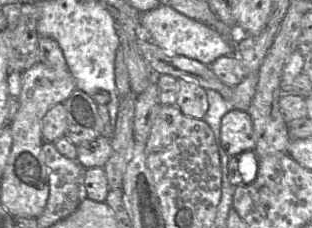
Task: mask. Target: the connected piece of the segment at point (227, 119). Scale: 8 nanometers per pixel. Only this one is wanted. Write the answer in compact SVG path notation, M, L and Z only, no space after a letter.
M231 109L221 120L221 144L229 156L255 147L253 122L247 111Z

